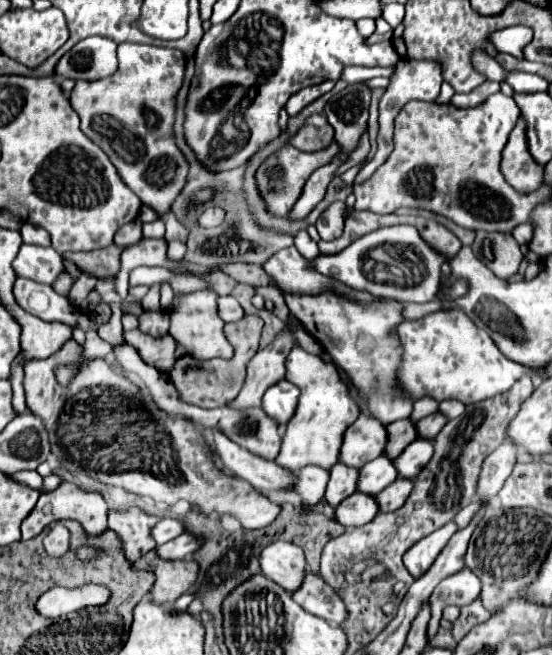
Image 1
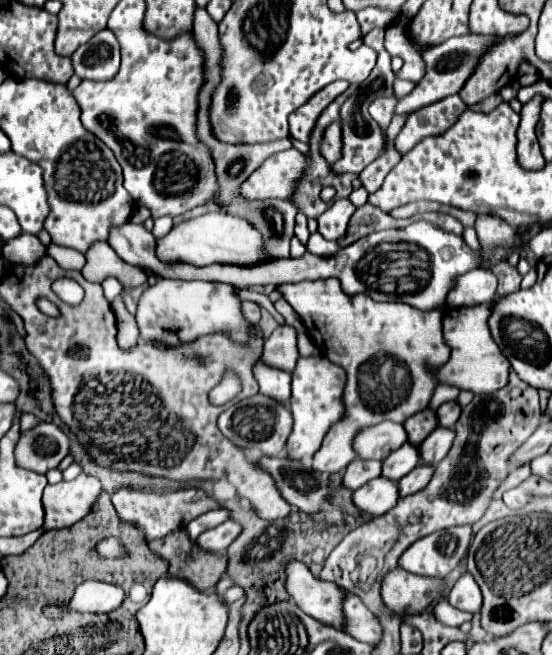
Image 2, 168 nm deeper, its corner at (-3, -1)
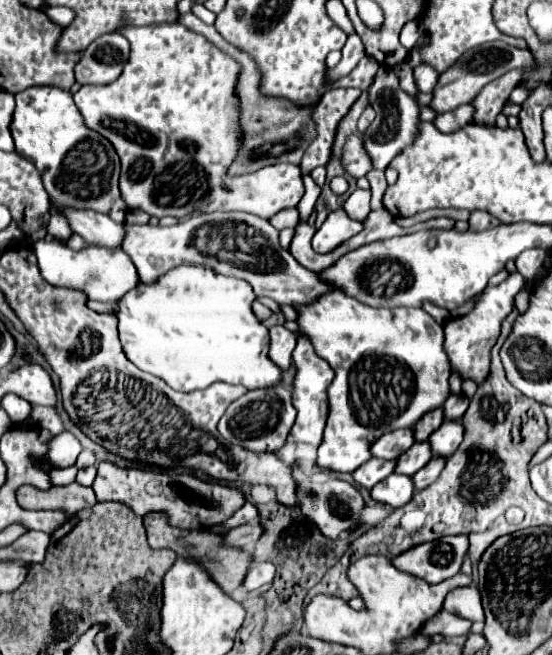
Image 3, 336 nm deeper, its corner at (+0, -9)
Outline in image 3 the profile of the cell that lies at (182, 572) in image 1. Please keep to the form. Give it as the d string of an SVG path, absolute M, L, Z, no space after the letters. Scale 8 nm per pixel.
M147 515L143 519L145 529L147 529L147 541L153 549L163 549L169 547L173 549L179 557L193 557L197 559L209 573L211 577L221 585L221 589L225 593L233 593L237 587L243 585L243 579L247 575L249 569L249 553L243 549L235 549L235 547L227 547L223 543L223 537L213 533L211 529L197 529L197 531L181 531L175 527L169 527L169 523L165 523L165 515Z

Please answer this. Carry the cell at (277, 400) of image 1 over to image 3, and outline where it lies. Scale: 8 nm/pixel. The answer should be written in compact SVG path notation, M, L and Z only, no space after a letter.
M173 267L155 283L137 283L133 291L117 301L119 341L133 365L155 377L161 377L175 391L207 389L211 383L223 381L243 385L247 389L273 387L281 381L281 369L269 359L269 331L253 315L253 289L243 279L219 275L205 267Z

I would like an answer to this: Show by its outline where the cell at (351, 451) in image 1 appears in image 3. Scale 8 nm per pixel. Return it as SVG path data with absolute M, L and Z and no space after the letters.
M411 427L409 429L395 429L391 433L385 433L383 437L379 437L373 443L371 455L379 457L379 459L397 459L413 443L415 443L415 435L413 435Z

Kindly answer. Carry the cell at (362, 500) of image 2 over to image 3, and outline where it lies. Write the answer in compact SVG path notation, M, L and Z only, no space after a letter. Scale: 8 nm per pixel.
M393 473L393 475L389 475L389 479L383 479L381 483L377 483L371 489L371 497L375 501L381 501L381 503L387 503L393 507L401 507L413 497L413 491L415 491L415 487L413 487L411 477Z

